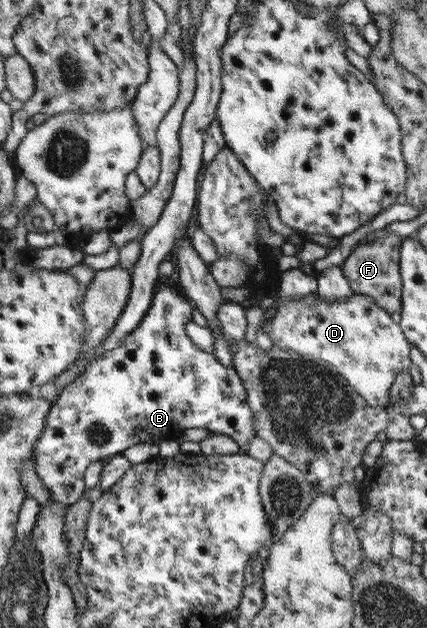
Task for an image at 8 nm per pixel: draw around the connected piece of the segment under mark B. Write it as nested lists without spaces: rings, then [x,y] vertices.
[[[169,287],[157,290],[147,314],[139,326],[125,336],[123,345],[93,360],[73,383],[60,390],[34,457],[37,472],[52,498],[70,508],[89,491],[86,483],[89,467],[105,457],[123,454],[132,445],[167,439],[181,440],[188,429],[195,428],[232,437],[239,447],[255,438],[256,419],[253,418],[248,393],[237,369],[225,367],[215,354],[202,350],[187,334],[185,325],[189,321],[192,321],[192,304],[188,299]]]

